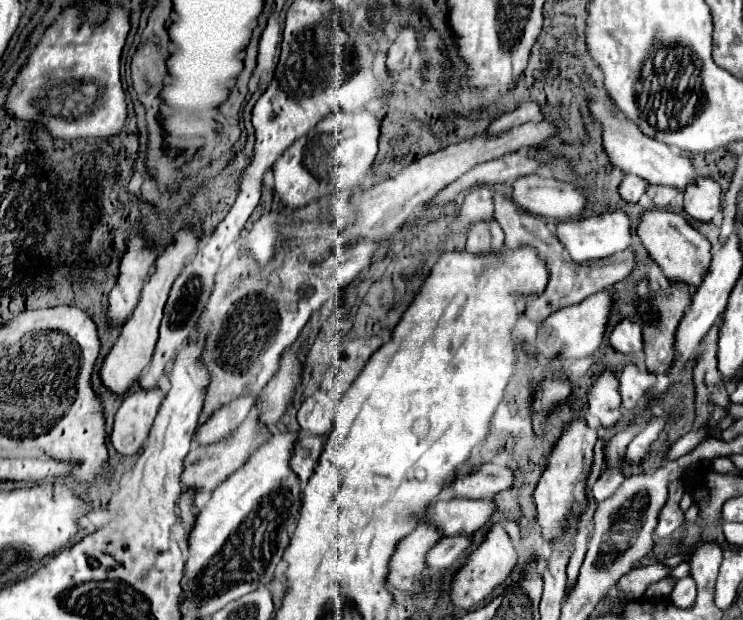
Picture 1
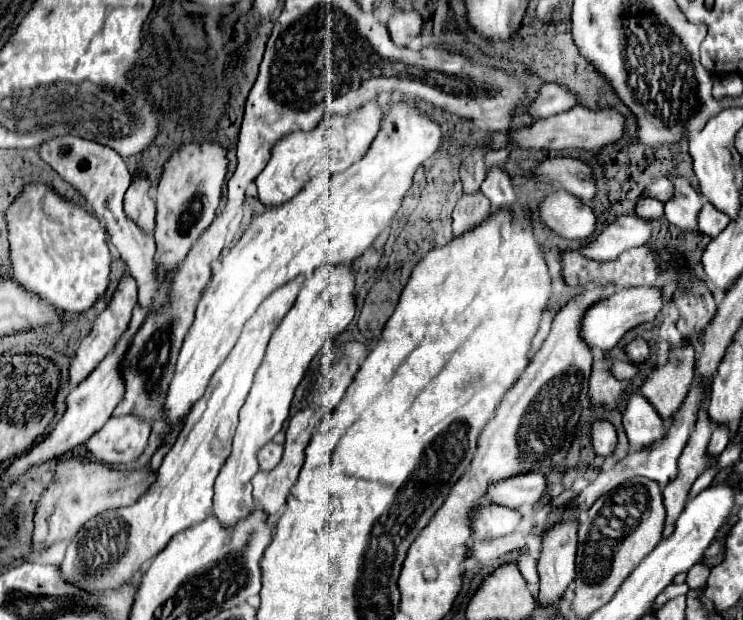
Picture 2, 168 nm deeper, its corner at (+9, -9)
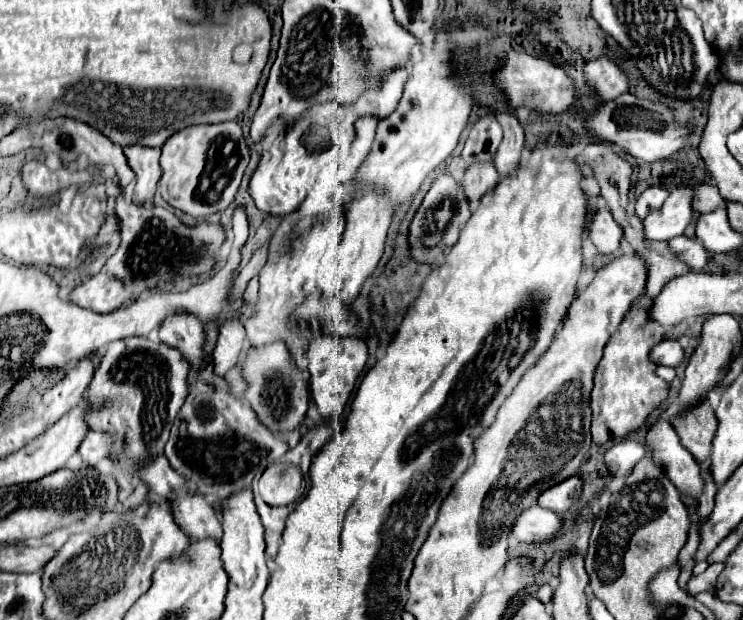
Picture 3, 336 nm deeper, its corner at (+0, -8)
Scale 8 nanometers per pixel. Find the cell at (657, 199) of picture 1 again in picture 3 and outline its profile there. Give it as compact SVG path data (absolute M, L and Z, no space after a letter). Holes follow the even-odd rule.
M656 186L646 188L640 194L640 198L636 200L636 212L638 212L638 216L644 218L648 212L660 208L666 198L668 198L668 190L662 190L662 188L656 188Z

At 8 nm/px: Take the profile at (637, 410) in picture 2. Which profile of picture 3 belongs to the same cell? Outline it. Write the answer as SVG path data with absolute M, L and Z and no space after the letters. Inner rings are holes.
M658 418L646 428L646 454L652 454L656 464L664 466L664 474L668 474L668 480L680 492L686 492L690 498L700 498L700 462L680 446L676 430L666 420Z

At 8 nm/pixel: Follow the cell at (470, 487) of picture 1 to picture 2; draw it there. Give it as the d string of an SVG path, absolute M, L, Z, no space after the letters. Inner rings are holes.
M527 473L517 475L515 479L507 479L491 487L489 497L505 507L521 509L527 505L535 505L547 491L547 477L543 473Z

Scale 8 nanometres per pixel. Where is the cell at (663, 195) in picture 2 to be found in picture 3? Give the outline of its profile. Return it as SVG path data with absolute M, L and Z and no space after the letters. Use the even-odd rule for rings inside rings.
M696 184L696 202L692 202L694 212L710 212L722 204L718 188L712 184Z

